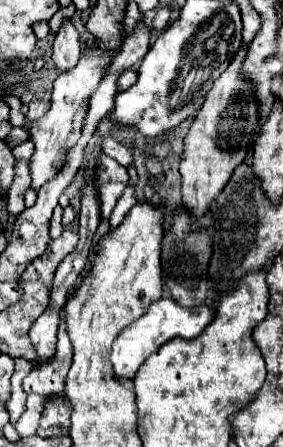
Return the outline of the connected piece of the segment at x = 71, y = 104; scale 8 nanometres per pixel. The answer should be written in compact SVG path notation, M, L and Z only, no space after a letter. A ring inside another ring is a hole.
M94 46L92 52L80 58L74 70L56 78L50 112L42 116L40 120L28 120L28 118L24 120L24 128L36 146L30 160L32 162L32 188L36 192L42 184L58 176L58 172L62 172L62 168L66 166L68 150L78 142L78 136L82 134L82 120L86 120L86 108L90 102L90 96L94 94L94 88L98 88L98 80L102 80L102 72L110 66L110 62L112 58Z

